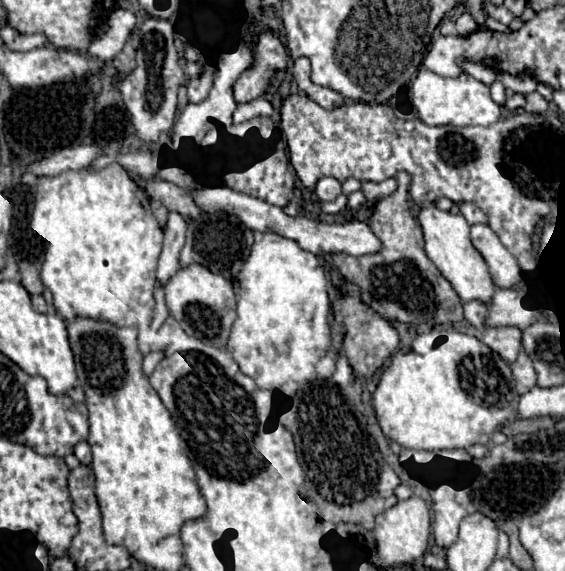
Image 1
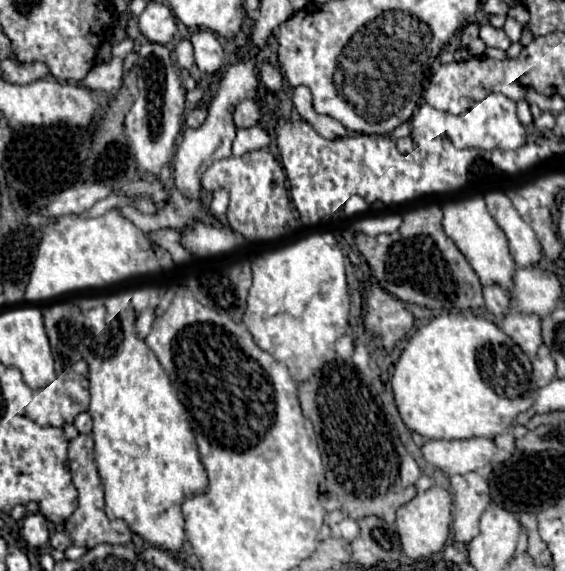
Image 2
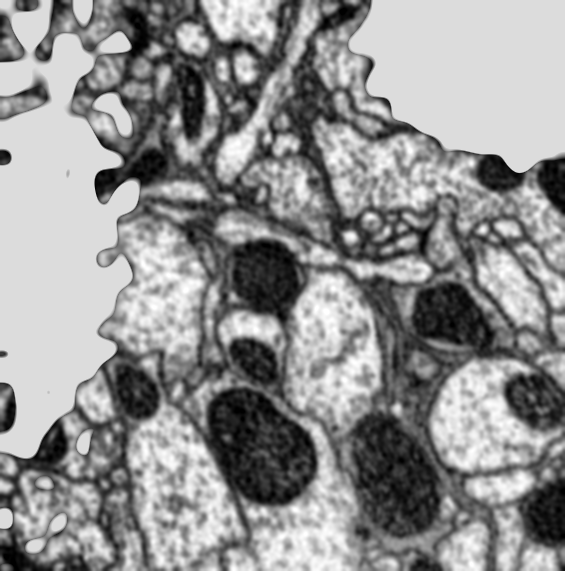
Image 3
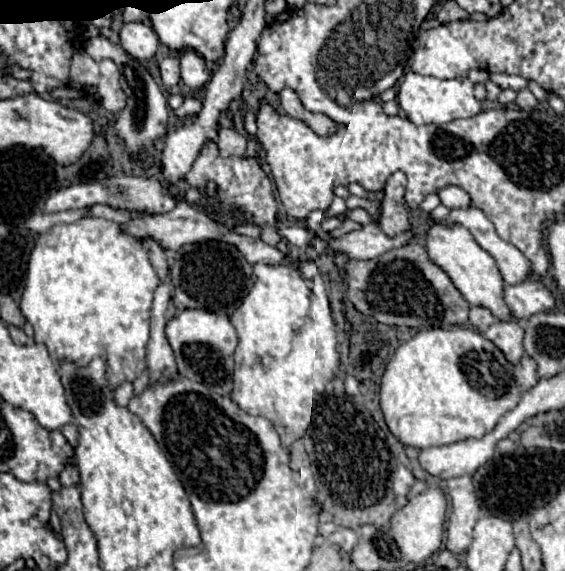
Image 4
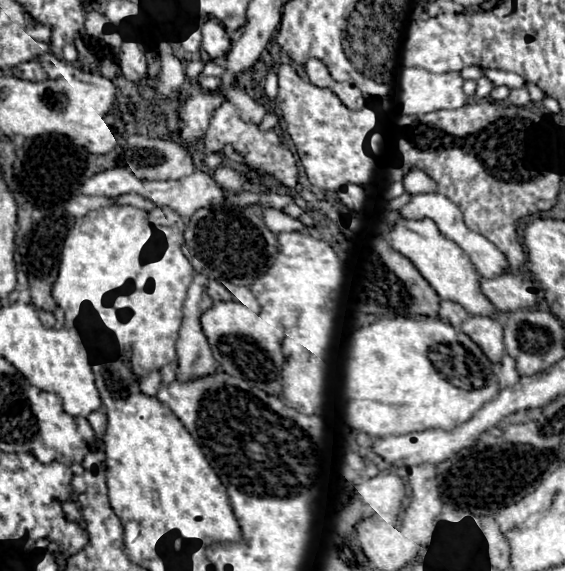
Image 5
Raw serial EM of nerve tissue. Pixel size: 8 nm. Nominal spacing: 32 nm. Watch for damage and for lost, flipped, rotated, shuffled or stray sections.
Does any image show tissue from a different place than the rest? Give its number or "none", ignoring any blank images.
none

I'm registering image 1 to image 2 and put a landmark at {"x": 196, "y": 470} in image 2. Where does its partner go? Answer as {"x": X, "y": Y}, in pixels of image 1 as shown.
{"x": 196, "y": 500}

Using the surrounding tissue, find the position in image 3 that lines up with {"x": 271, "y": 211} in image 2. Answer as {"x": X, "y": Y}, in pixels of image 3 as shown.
{"x": 310, "y": 205}

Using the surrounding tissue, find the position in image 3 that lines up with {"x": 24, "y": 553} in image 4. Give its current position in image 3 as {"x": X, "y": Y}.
{"x": 73, "y": 552}

